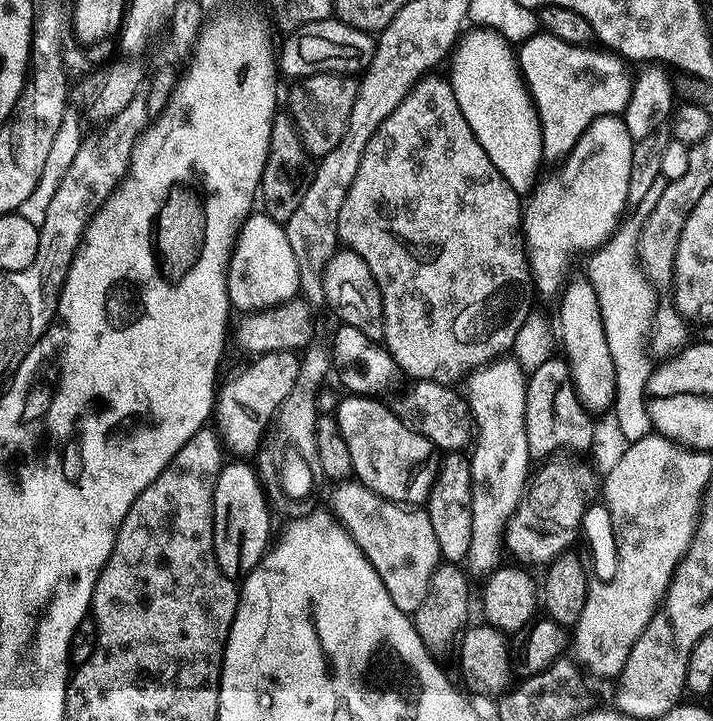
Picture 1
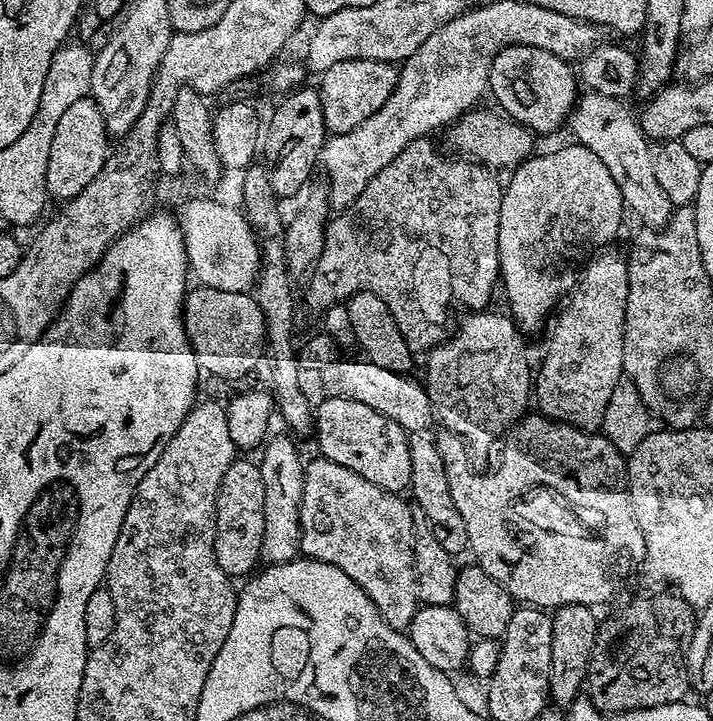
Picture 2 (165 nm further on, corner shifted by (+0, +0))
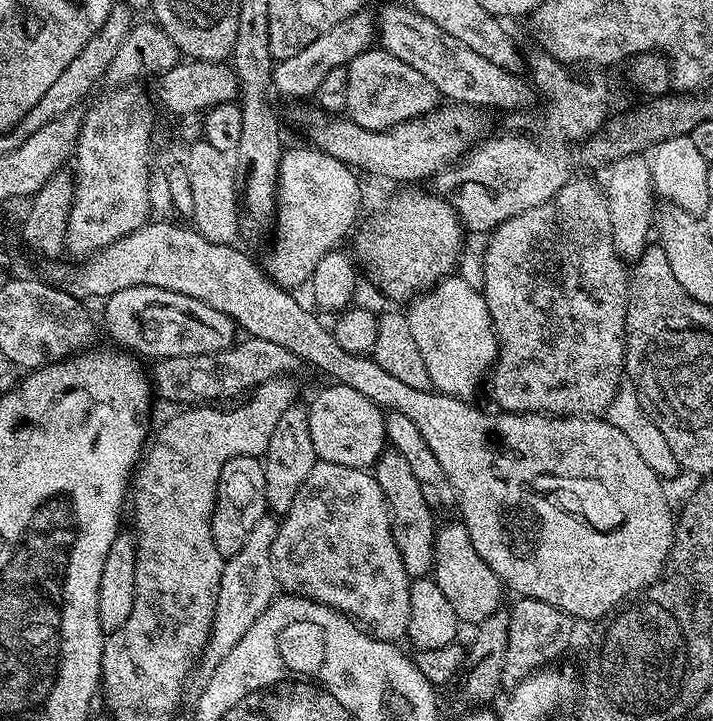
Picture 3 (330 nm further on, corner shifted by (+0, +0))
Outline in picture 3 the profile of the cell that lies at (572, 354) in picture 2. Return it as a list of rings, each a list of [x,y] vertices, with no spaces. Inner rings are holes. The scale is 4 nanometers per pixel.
[[[627,153],[623,156],[619,156],[616,158],[616,160],[614,160],[611,163],[611,166],[609,167],[610,170],[610,174],[608,176],[608,184],[606,183],[606,195],[608,197],[608,209],[610,210],[610,222],[611,222],[611,226],[613,227],[613,231],[614,231],[614,240],[615,240],[615,248],[616,248],[616,252],[619,253],[619,255],[622,258],[625,258],[627,261],[633,260],[637,261],[638,259],[642,258],[642,256],[644,255],[644,253],[647,251],[647,248],[649,247],[648,244],[648,238],[650,236],[650,232],[652,230],[654,230],[654,224],[653,224],[653,228],[652,228],[652,222],[654,220],[656,220],[656,214],[655,214],[655,218],[654,218],[654,202],[656,203],[656,195],[655,195],[655,189],[654,187],[652,187],[652,168],[651,168],[651,163],[649,162],[649,159],[644,156],[642,154],[639,153]]]

